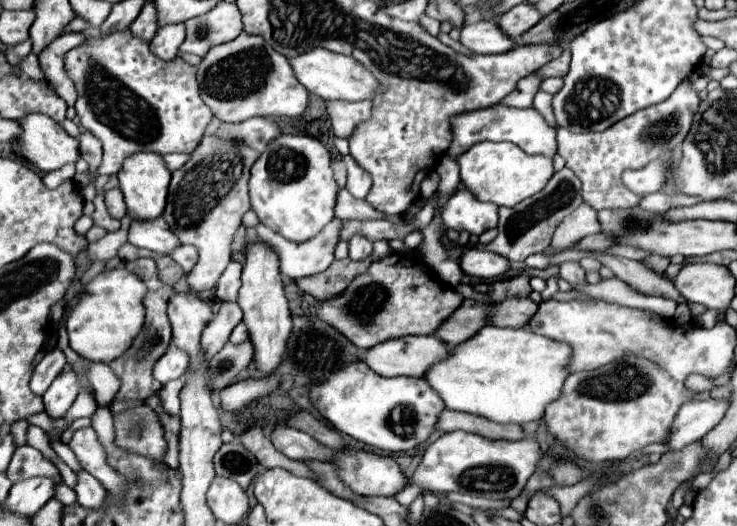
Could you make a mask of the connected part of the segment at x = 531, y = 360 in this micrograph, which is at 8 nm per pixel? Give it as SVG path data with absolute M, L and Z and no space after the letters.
M484 326L474 338L466 340L460 346L452 348L450 356L440 364L434 364L430 372L426 372L426 382L442 396L446 408L470 412L492 422L500 424L524 424L532 420L540 420L548 404L558 400L562 394L564 380L570 376L570 354L572 348L566 342L556 342L546 336L528 332L526 328L498 328Z

